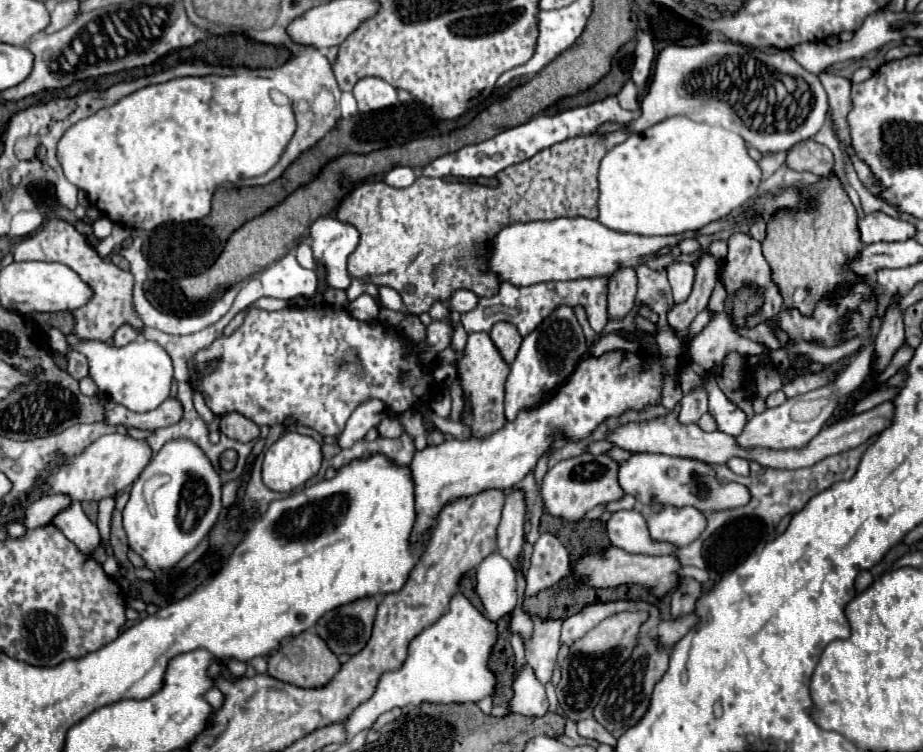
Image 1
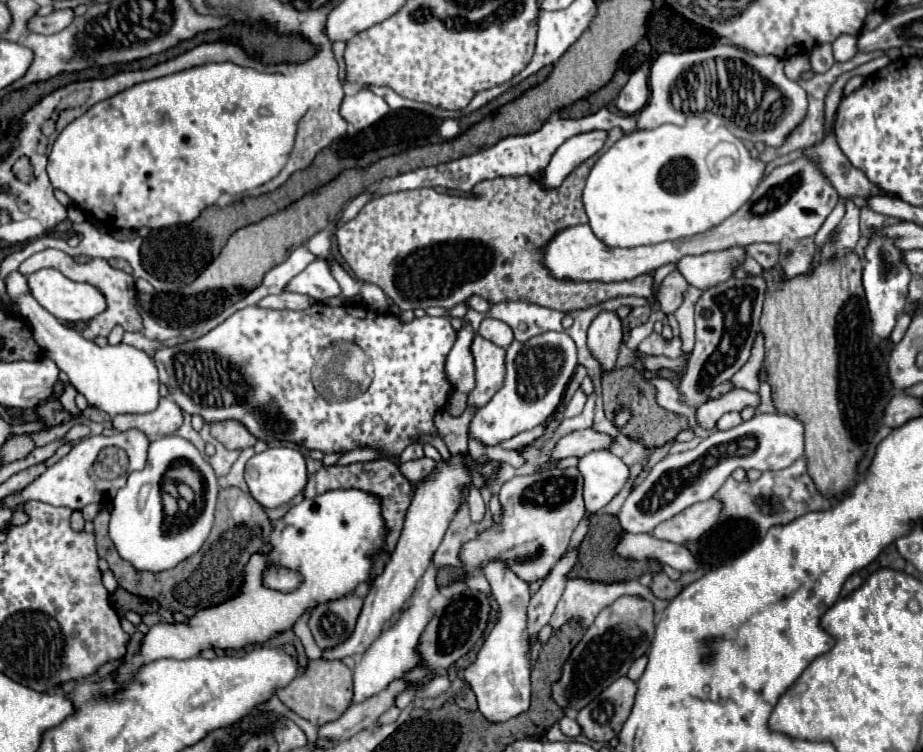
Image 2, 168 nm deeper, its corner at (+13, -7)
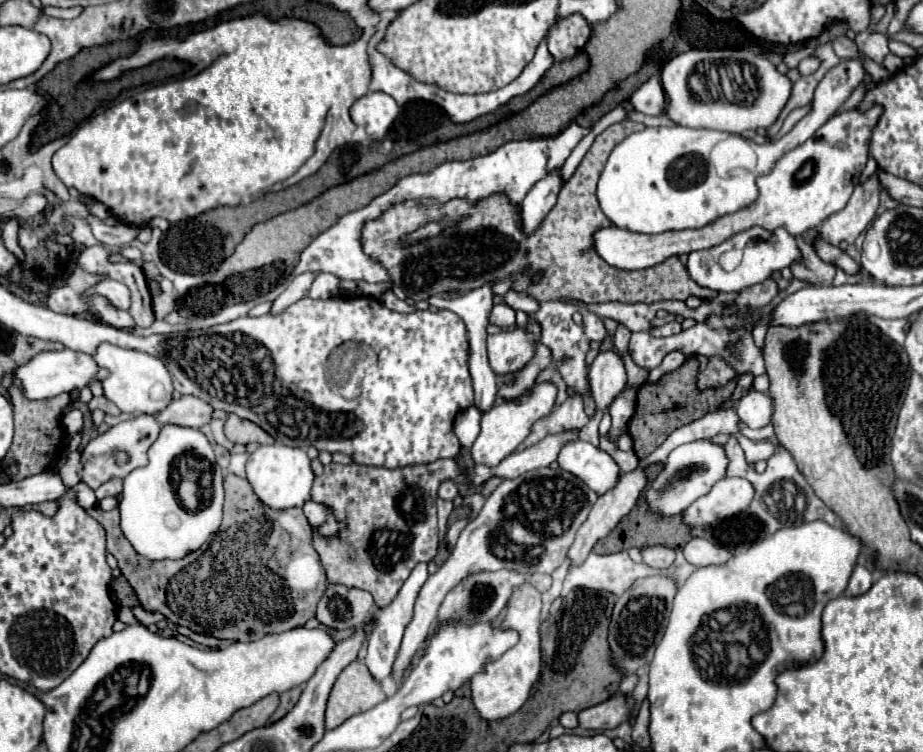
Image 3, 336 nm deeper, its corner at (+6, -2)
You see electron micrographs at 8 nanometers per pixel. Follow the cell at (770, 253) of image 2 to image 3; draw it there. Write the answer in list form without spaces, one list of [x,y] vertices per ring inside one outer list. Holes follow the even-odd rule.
[[[797,238],[799,246],[803,246],[803,254],[807,254],[807,266],[791,266],[791,272],[797,280],[815,284],[815,286],[823,286],[823,284],[831,284],[833,276],[835,276],[835,266],[827,264],[827,262],[819,262],[819,258],[815,258],[815,254],[809,254],[809,246],[807,242],[803,242],[803,238]]]

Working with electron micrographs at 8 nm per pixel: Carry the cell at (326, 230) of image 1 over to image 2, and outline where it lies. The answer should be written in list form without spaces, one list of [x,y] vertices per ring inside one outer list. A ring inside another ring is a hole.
[[[330,253],[328,259],[316,257],[300,275],[296,275],[296,279],[292,279],[292,283],[286,287],[286,291],[304,293],[304,295],[314,297],[316,301],[324,301],[328,297],[340,295],[340,287],[330,271],[332,259],[334,259],[334,253]]]

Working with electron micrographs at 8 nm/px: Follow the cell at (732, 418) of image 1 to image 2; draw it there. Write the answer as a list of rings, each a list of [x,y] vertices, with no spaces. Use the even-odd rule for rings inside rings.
[[[732,411],[732,413],[726,413],[726,415],[722,415],[722,417],[718,419],[716,427],[718,427],[720,431],[726,431],[726,429],[732,429],[732,427],[736,427],[736,425],[740,425],[740,423],[742,423],[742,417],[740,417],[740,413]]]

